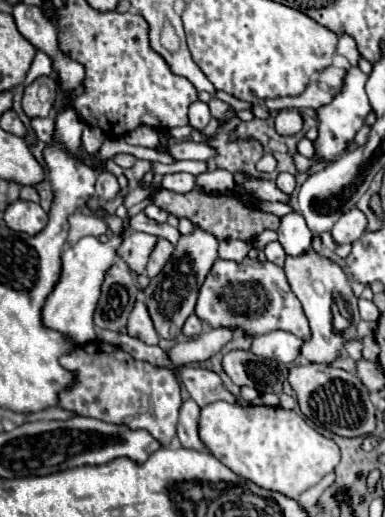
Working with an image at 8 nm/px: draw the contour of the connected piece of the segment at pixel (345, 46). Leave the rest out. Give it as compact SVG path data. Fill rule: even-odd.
M342 34L342 36L340 36L336 52L338 52L338 54L342 54L342 56L346 56L346 58L350 60L350 64L352 64L352 66L356 66L356 64L358 64L360 54L358 54L358 48L356 48L354 38L350 38L348 34Z

